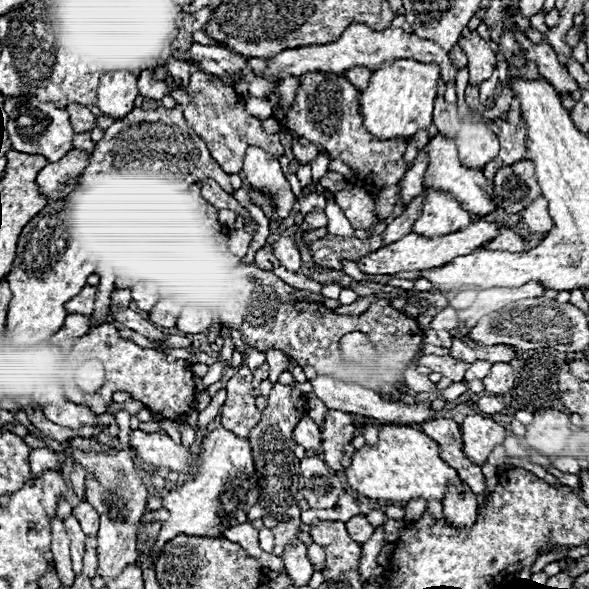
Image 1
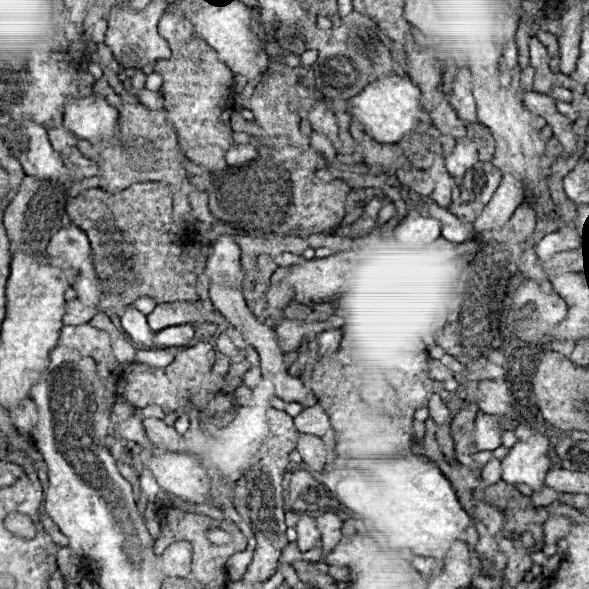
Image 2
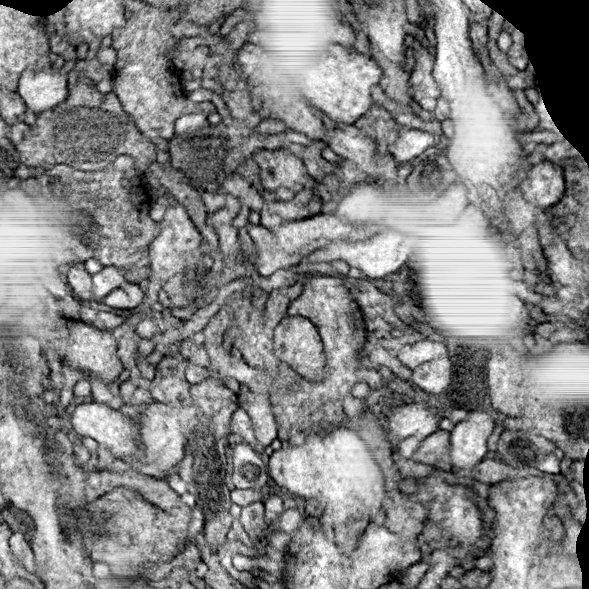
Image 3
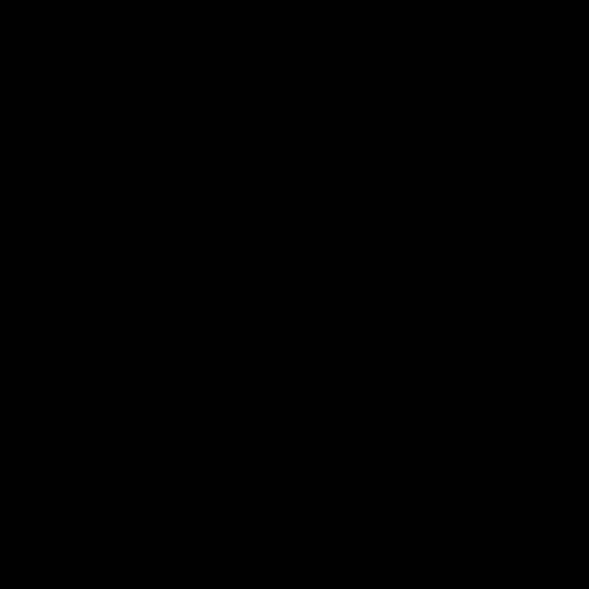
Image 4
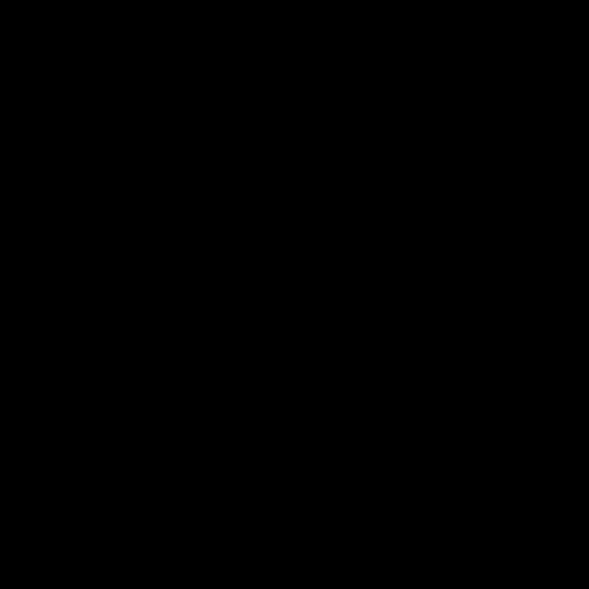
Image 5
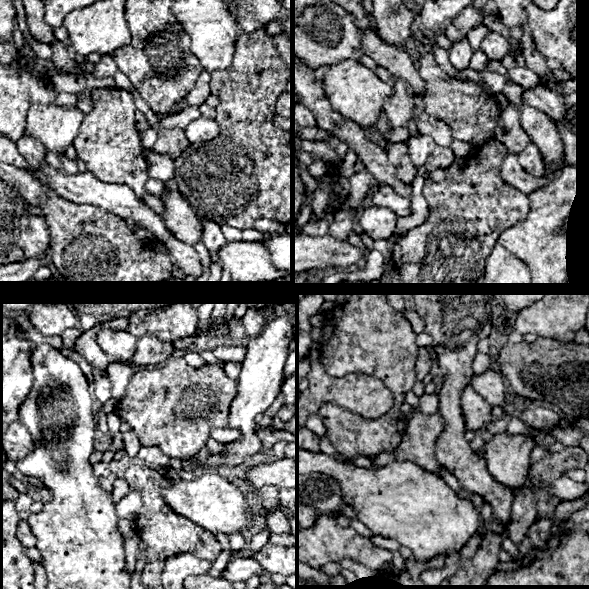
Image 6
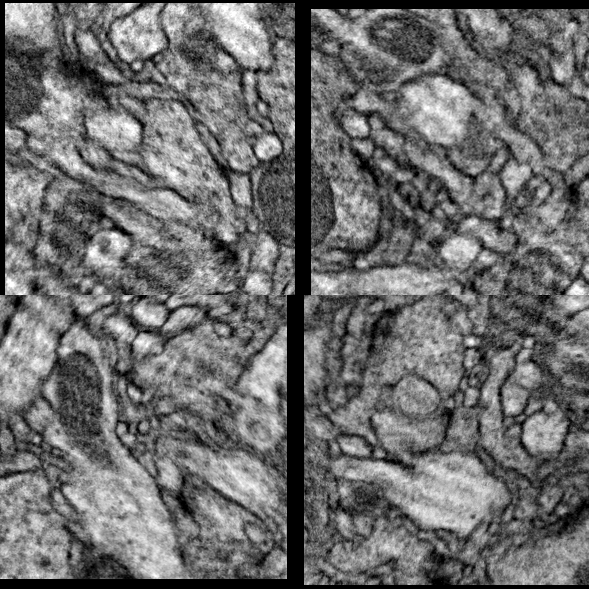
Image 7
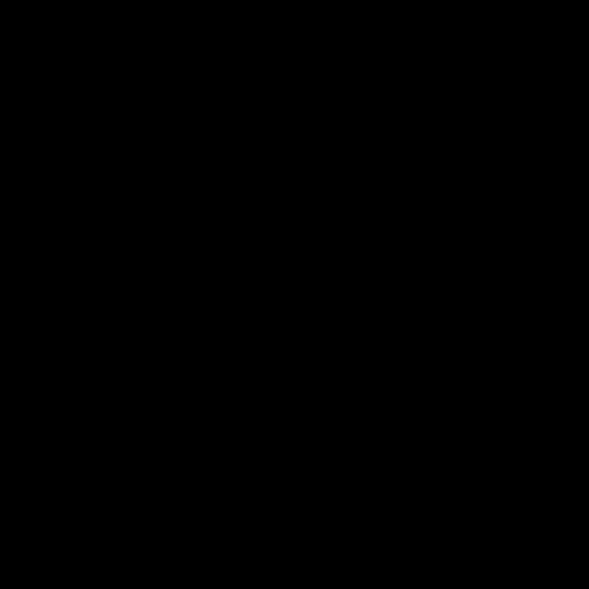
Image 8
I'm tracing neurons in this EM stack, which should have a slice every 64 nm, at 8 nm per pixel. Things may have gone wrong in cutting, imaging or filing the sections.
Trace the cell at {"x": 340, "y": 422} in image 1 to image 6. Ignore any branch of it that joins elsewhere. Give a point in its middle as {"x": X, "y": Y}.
{"x": 363, "y": 395}

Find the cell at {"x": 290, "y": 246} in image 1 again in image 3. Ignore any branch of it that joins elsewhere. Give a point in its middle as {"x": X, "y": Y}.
{"x": 230, "y": 241}

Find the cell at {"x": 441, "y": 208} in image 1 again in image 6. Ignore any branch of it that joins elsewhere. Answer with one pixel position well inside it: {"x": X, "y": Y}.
{"x": 379, "y": 223}

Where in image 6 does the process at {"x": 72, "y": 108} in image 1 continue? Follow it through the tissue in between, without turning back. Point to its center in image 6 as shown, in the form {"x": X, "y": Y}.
{"x": 35, "y": 153}

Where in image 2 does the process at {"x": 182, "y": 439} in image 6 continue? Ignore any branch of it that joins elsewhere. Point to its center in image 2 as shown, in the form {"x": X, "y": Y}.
{"x": 191, "y": 379}

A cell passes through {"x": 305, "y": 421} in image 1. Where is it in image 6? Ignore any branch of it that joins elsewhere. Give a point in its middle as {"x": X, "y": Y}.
{"x": 304, "y": 438}

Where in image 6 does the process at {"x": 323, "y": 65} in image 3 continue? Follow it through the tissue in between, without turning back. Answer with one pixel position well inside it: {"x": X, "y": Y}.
{"x": 355, "y": 92}

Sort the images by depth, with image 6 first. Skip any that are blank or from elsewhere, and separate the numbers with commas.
6, 7, 2, 3, 1

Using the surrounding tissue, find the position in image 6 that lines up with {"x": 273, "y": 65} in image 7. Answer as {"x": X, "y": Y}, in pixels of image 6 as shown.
{"x": 231, "y": 62}

